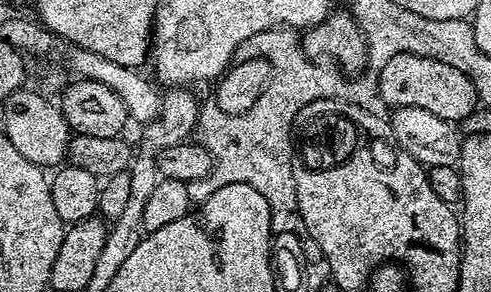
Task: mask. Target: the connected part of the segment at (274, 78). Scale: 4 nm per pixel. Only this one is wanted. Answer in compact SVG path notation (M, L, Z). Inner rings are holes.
M291 29L257 33L239 46L237 55L240 60L263 59L270 65L267 88L261 97L257 97L254 105L245 109L245 113L230 115L213 101L204 102L200 106L197 142L209 149L213 166L210 175L187 184L191 202L195 205L203 203L213 193L217 193L217 189L230 183L253 185L253 189L257 189L257 193L269 201L272 232L281 234L290 230L301 243L303 259L308 264L322 264L323 254L317 241L309 237L305 221L295 219L294 215L298 207L297 185L293 181L295 160L291 158L291 126L299 110L318 99L340 99L342 103L354 103L357 107L370 109L374 103L380 102L378 78L368 73L351 78L334 65L308 57L303 52L300 36Z

